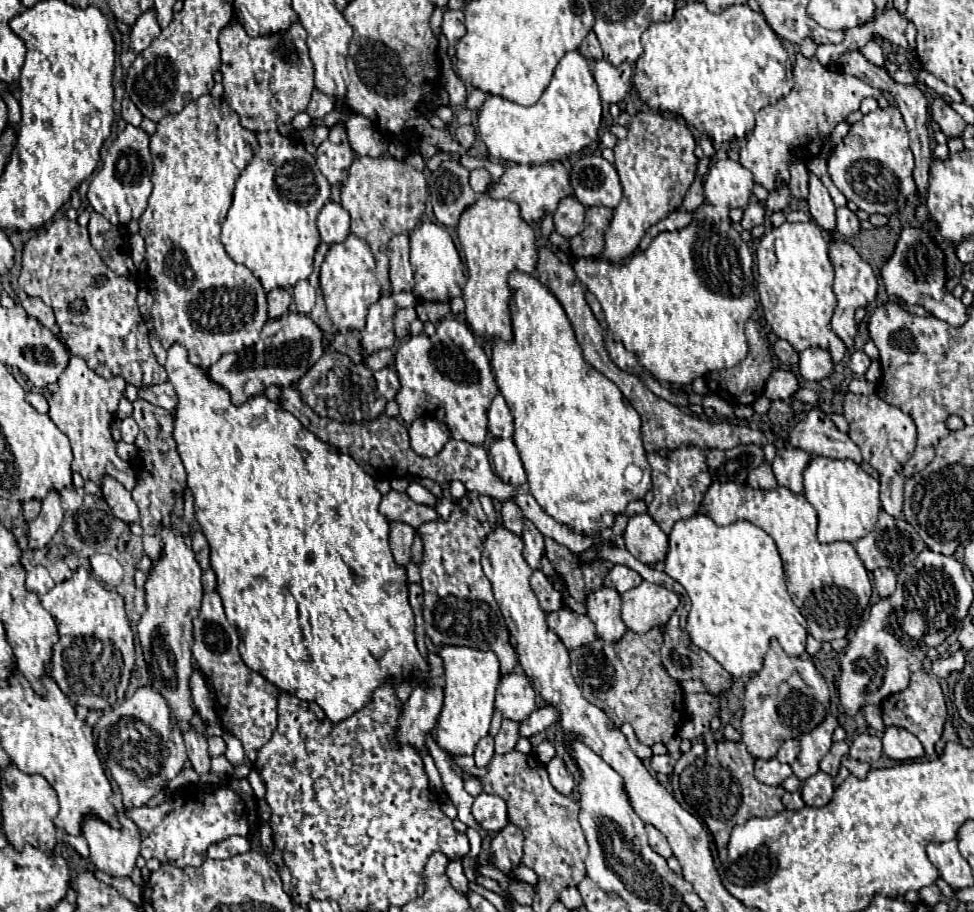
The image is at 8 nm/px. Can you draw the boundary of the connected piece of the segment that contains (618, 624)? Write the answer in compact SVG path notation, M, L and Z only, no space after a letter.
M601 587L595 593L587 595L587 615L597 627L597 637L615 643L627 631L621 619L621 597L615 589Z

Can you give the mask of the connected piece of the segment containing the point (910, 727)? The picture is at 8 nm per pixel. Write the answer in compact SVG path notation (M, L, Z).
M917 671L911 675L909 687L903 689L901 693L891 695L885 703L883 703L883 723L885 727L903 727L909 733L913 733L921 745L925 747L925 753L933 759L937 757L935 753L935 743L941 739L943 733L943 723L947 719L947 707L945 707L945 699L941 693L941 685L937 681L937 677L933 673L927 671Z

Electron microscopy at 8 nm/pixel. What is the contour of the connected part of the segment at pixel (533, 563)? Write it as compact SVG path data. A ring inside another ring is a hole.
M525 519L525 529L523 529L523 537L521 539L525 543L525 547L523 547L525 561L529 563L531 569L539 569L541 567L539 561L541 561L541 557L545 553L545 545L543 545L541 531L529 519Z

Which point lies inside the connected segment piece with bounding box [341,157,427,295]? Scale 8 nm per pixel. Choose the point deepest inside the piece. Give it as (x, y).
(383, 196)

